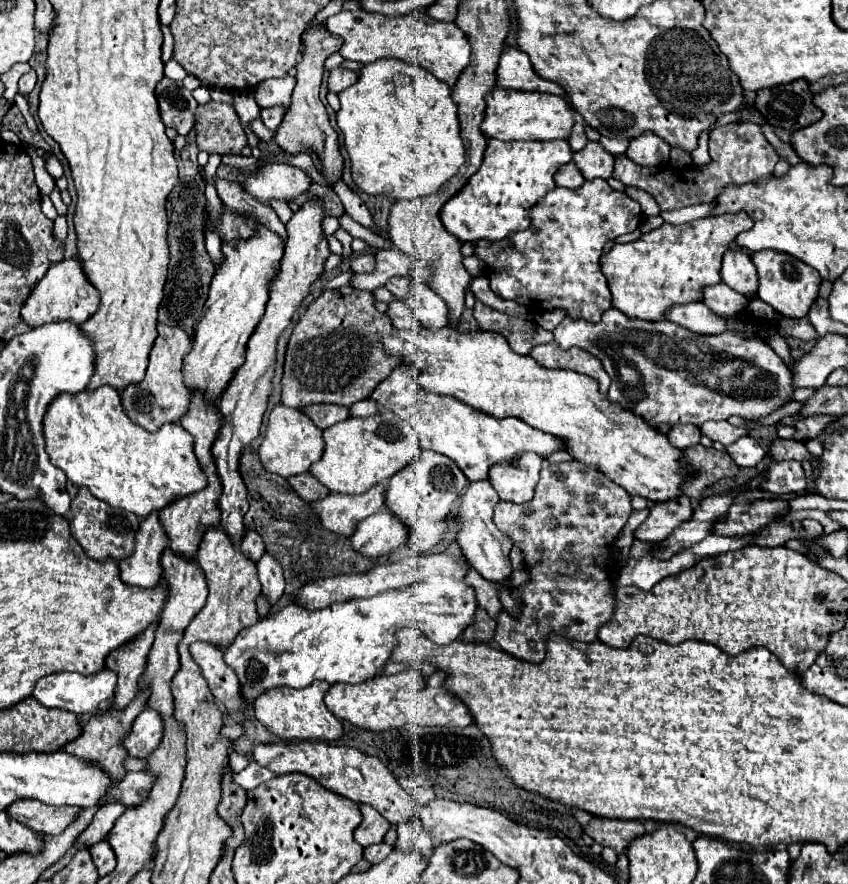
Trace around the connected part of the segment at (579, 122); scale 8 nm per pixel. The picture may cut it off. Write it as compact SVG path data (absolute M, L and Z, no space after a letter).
M578 113L578 115L574 115L574 127L572 127L572 131L570 131L570 135L568 135L568 143L570 143L570 149L576 153L576 151L580 151L580 149L584 149L584 145L588 143L588 139L586 139L586 135L584 135L584 119L582 119L582 115Z

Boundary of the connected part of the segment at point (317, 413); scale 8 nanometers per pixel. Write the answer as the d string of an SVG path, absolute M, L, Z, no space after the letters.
M306 405L300 409L318 427L326 429L338 421L348 419L348 409L342 405Z

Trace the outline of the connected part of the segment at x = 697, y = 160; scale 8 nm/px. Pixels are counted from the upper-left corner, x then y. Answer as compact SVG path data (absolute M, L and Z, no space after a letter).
M704 131L702 137L698 137L698 149L692 151L692 165L704 165L710 161L708 155L708 133Z

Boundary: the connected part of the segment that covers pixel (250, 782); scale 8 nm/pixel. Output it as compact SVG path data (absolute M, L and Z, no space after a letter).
M250 761L244 771L232 773L232 781L238 787L258 787L270 779L272 779L272 773L268 769L260 769L260 765L256 765L254 761Z

